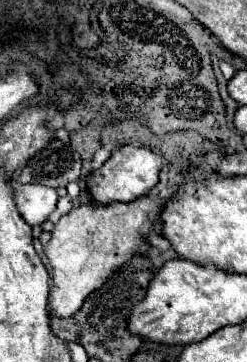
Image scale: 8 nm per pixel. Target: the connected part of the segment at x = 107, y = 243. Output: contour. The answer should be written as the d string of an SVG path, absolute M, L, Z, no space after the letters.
M155 196L155 198L137 198L133 202L113 202L109 206L77 206L73 208L69 214L65 214L53 228L53 236L51 242L45 246L45 254L53 266L53 290L49 294L49 306L51 312L57 314L59 318L69 318L73 316L83 300L87 298L89 292L101 288L105 284L105 280L109 278L109 274L113 274L113 270L121 268L125 262L129 262L129 258L135 252L141 252L143 248L147 248L147 236L151 230L157 230L153 226L153 222L149 220L151 214L159 214L163 208L165 200Z

